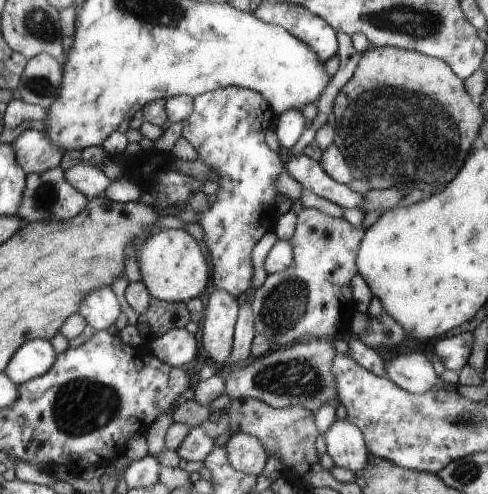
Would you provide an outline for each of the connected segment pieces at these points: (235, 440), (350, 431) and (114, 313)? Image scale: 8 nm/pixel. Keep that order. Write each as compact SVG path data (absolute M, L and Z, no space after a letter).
M233 433L224 444L228 464L247 475L261 475L268 454L262 442L248 434Z
M347 417L330 424L324 438L327 454L332 457L335 466L352 470L356 474L367 466L370 452L366 438Z
M108 286L88 295L79 313L84 316L87 324L98 331L103 331L107 330L108 326L114 325L114 320L120 316L120 304L114 290Z

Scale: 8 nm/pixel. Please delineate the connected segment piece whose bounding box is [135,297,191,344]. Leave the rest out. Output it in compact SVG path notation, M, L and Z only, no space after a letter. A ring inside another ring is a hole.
M151 297L148 310L138 316L135 324L147 344L162 334L166 334L168 330L184 328L191 320L190 314L185 303L162 302Z

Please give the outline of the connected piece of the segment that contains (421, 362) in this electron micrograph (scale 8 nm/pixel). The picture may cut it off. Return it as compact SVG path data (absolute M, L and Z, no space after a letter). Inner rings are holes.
M423 352L392 355L384 366L388 380L411 393L424 394L440 381L431 358Z

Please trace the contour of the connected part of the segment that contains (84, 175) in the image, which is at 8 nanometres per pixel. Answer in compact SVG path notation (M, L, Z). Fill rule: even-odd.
M78 163L70 168L66 174L67 180L81 193L84 193L89 201L96 196L103 195L106 188L113 182L104 175L102 169L86 166L86 164Z

